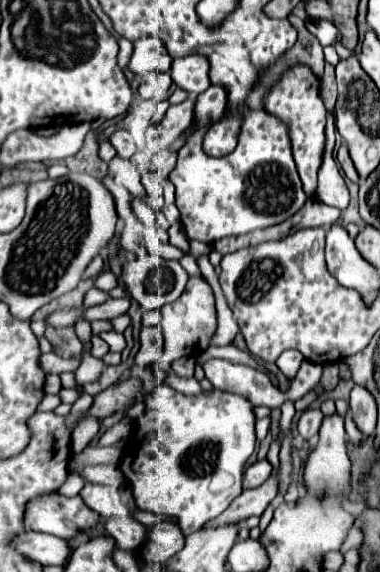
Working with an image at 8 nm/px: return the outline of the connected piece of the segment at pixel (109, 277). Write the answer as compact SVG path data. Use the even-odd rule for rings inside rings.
M102 271L102 273L94 279L94 287L102 289L102 291L110 291L110 289L114 289L116 285L118 285L118 279L116 279L116 275L114 275L112 271Z

